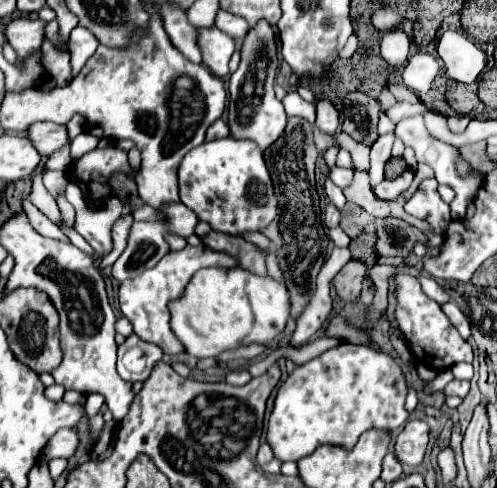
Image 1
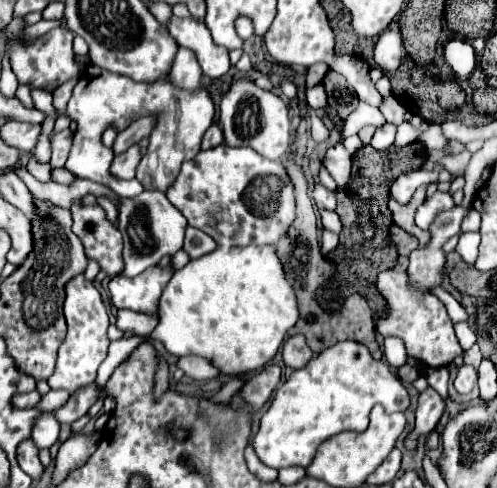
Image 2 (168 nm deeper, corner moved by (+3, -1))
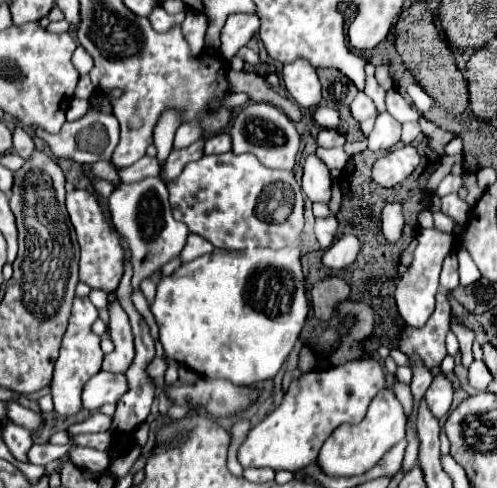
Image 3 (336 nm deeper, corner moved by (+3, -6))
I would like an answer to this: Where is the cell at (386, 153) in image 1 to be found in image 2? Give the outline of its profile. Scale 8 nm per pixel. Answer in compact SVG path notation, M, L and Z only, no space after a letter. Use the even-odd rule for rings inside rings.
M384 124L384 126L380 126L380 128L374 132L374 138L372 138L370 146L376 148L376 150L386 150L386 148L390 148L392 142L395 140L396 131L397 127L394 126L394 124Z

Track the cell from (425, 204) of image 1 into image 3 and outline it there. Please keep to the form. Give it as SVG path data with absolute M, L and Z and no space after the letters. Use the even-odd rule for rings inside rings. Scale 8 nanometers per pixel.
M450 193L440 199L440 211L456 221L456 225L466 225L470 205L458 197L458 193Z

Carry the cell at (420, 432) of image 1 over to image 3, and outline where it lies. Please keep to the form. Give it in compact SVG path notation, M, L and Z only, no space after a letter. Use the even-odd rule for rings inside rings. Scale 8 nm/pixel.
M436 375L432 385L428 387L428 391L424 395L426 401L428 401L428 407L430 407L430 411L434 413L436 419L446 417L446 413L450 411L452 393L454 393L452 379L448 379L446 375Z

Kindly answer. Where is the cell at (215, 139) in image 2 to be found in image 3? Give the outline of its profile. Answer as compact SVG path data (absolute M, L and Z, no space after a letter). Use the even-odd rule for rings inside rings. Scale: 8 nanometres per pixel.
M216 133L216 135L206 139L206 147L204 147L206 155L226 153L226 151L232 151L232 143L230 143L230 135L228 133Z

